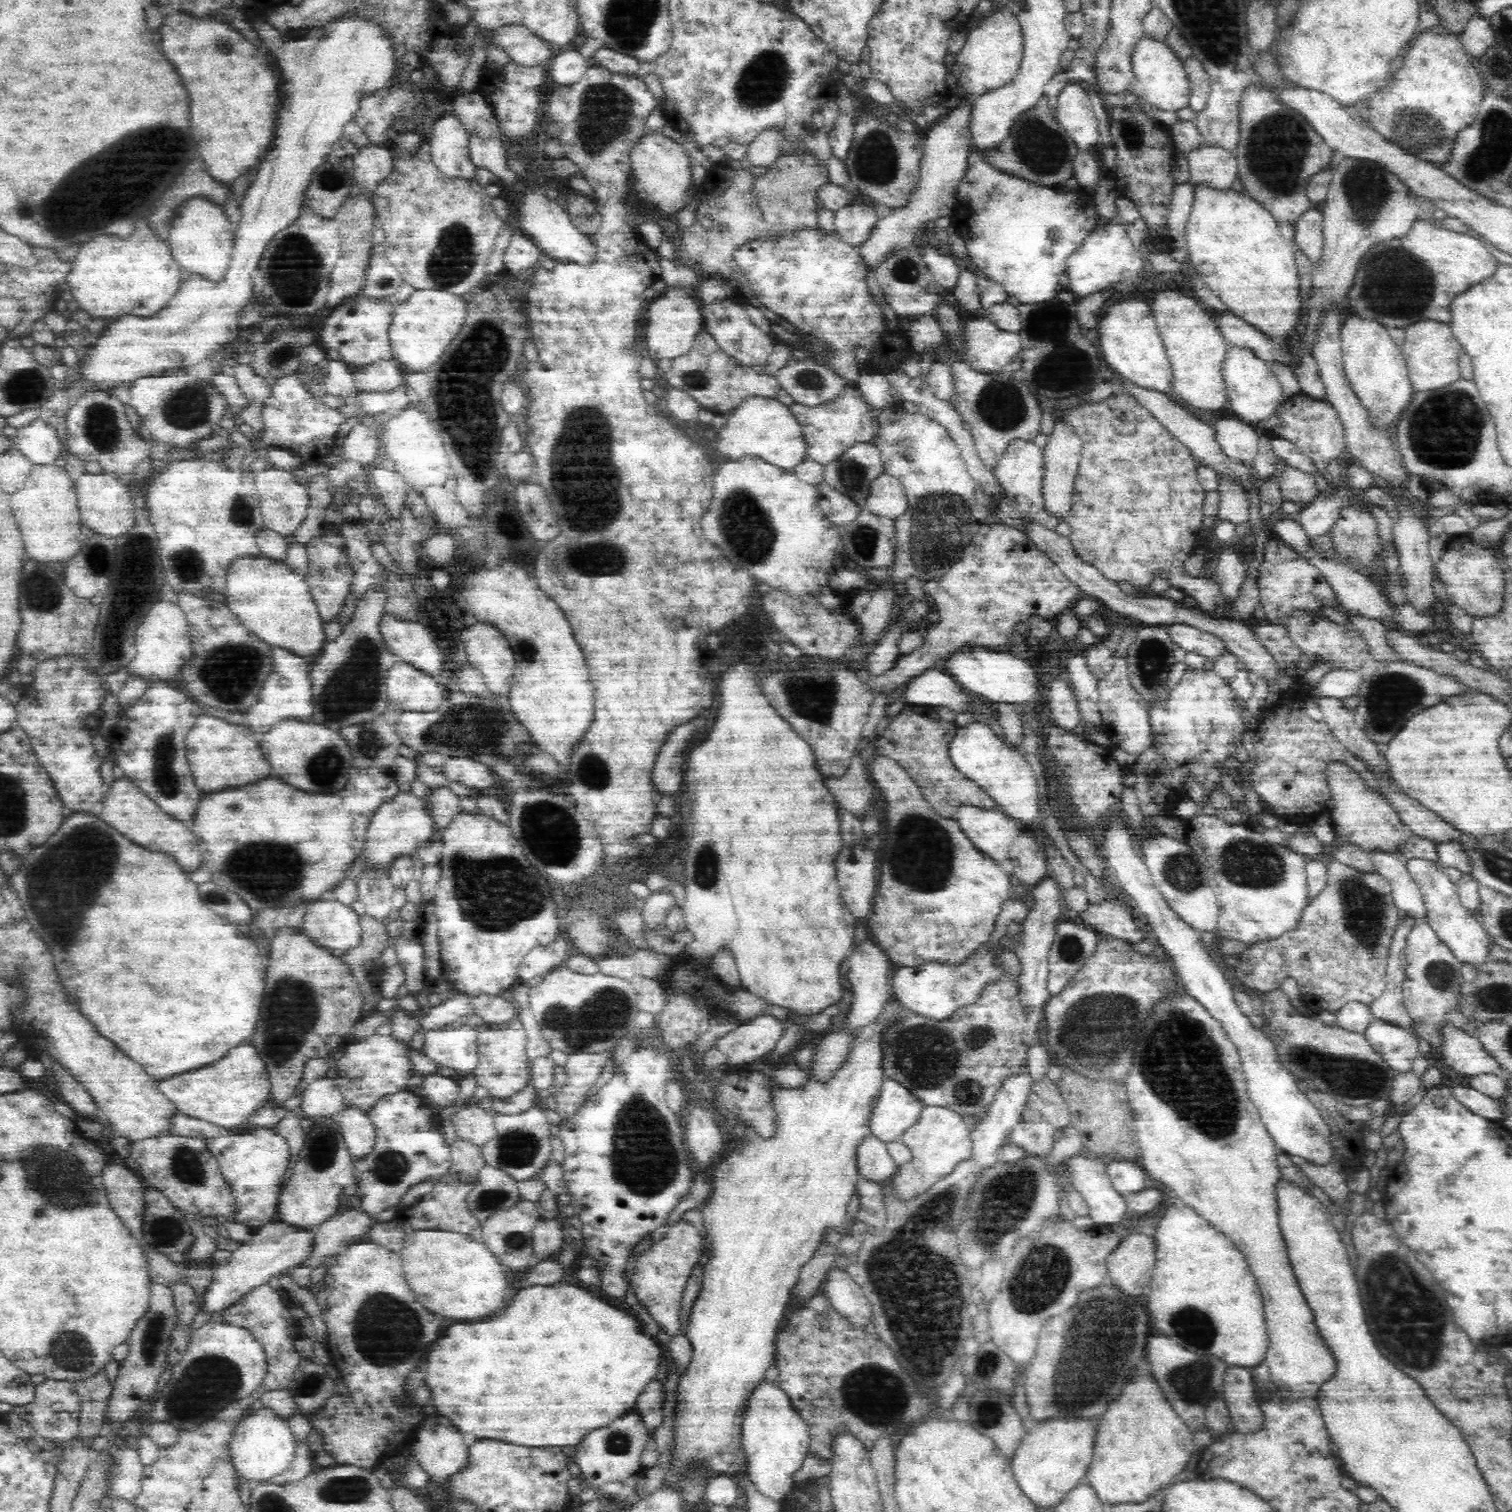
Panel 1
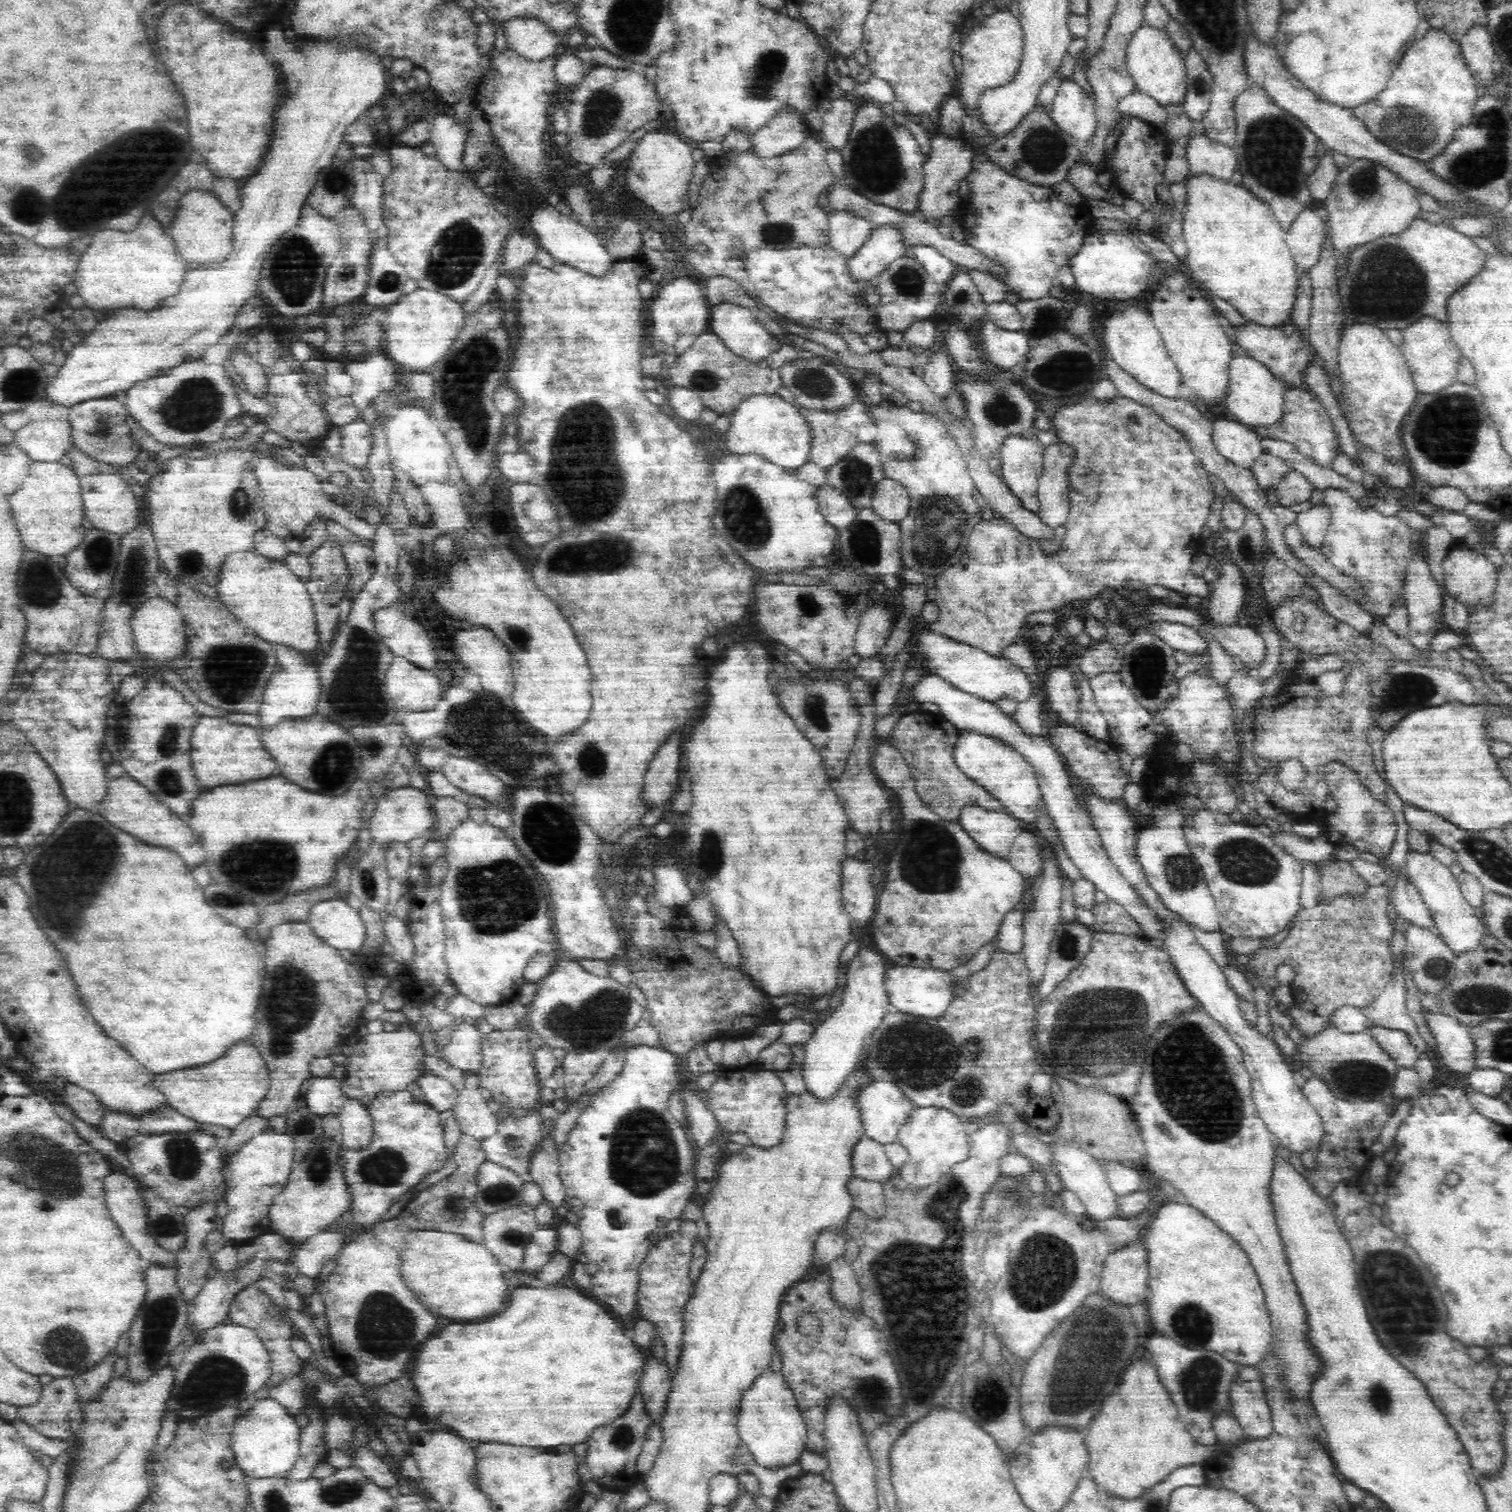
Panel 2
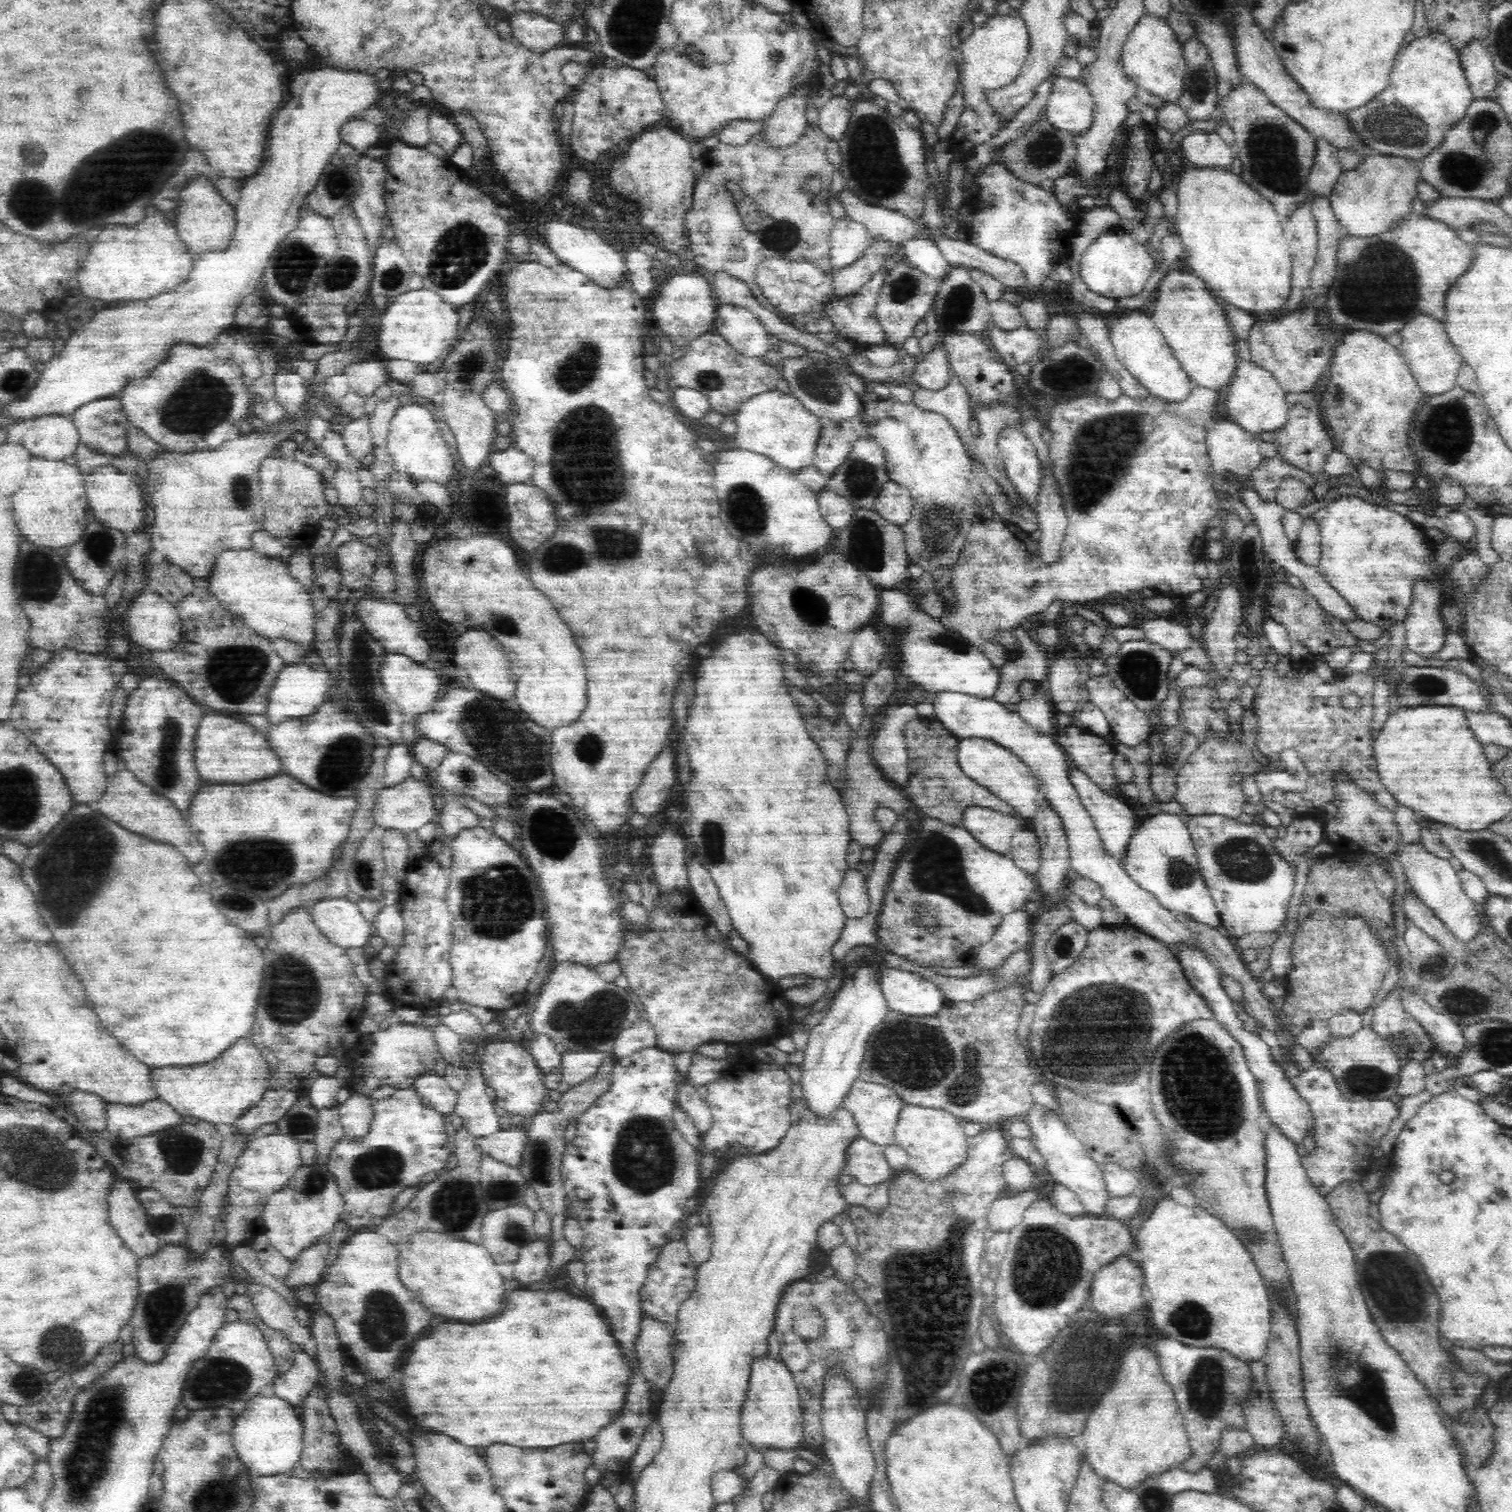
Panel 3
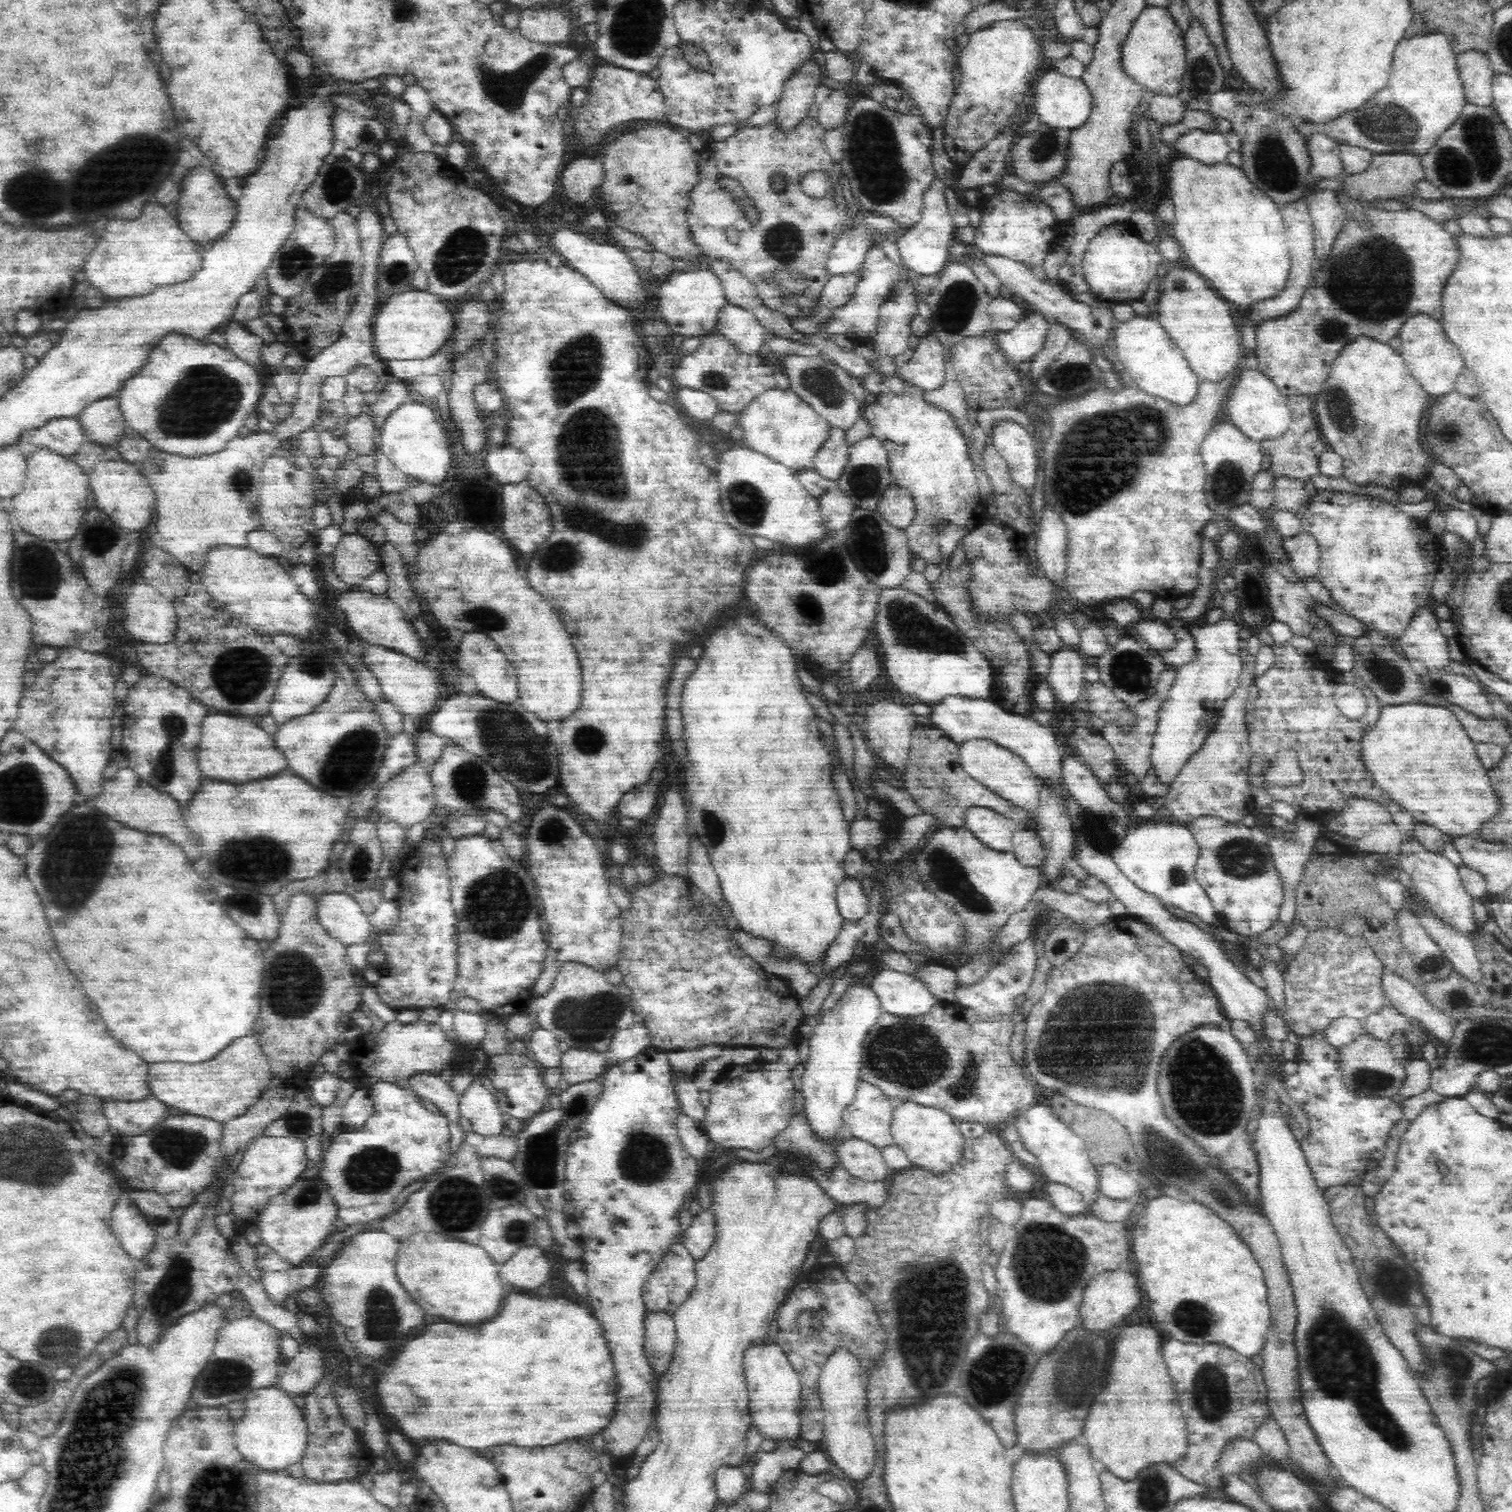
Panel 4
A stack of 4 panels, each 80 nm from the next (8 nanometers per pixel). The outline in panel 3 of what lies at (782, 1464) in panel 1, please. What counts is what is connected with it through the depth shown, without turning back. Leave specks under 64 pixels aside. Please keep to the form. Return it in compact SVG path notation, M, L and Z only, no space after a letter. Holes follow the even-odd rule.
M766 1350L762 1354L750 1354L750 1372L745 1405L742 1407L742 1420L745 1438L753 1440L758 1447L771 1445L782 1449L793 1449L802 1445L803 1414L801 1398L795 1374L786 1361L776 1358Z

